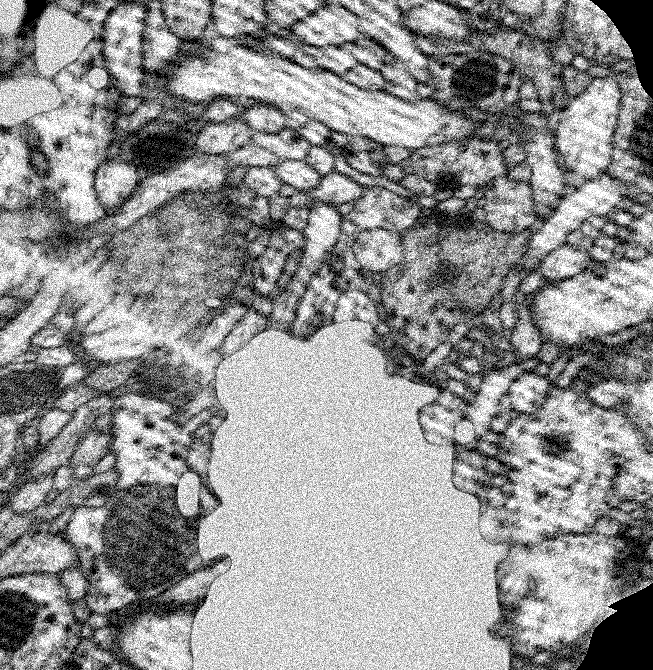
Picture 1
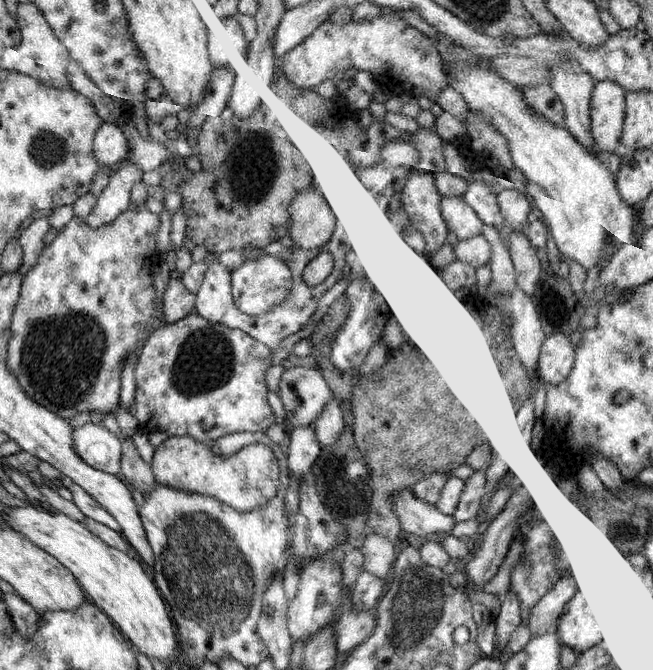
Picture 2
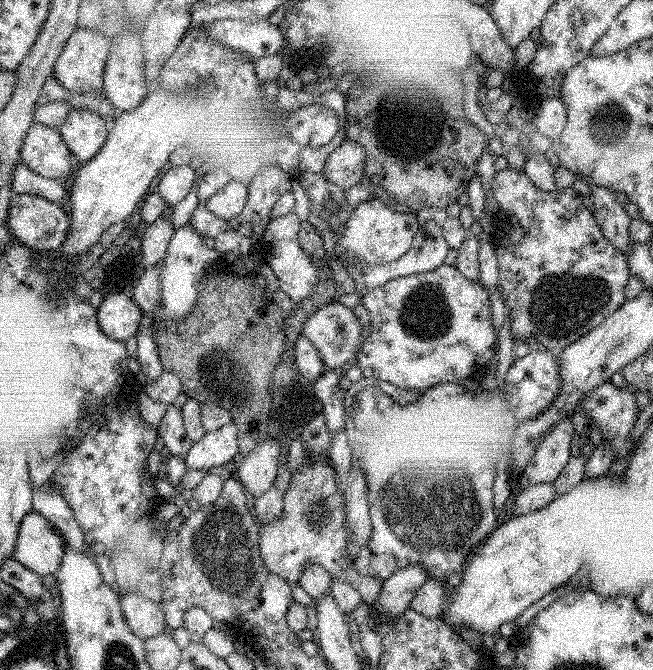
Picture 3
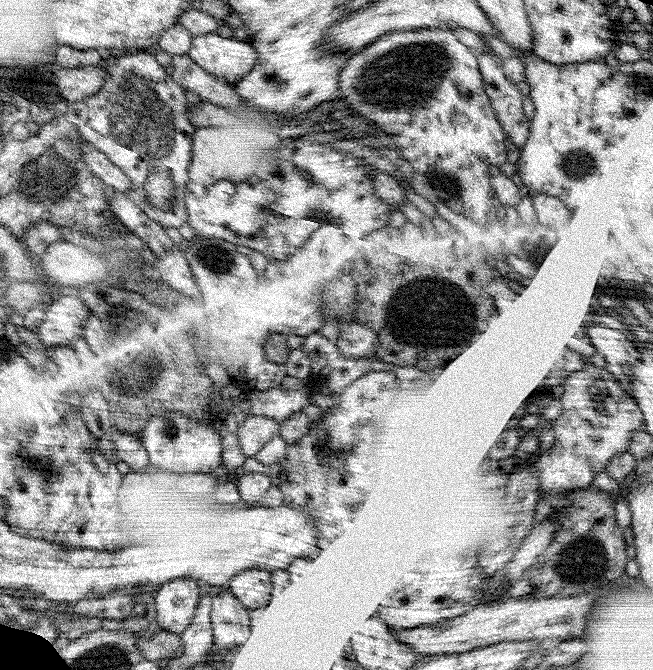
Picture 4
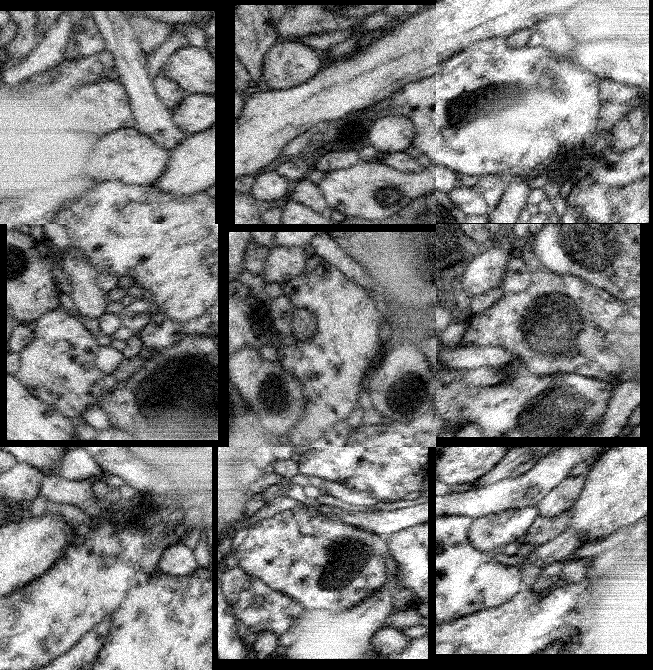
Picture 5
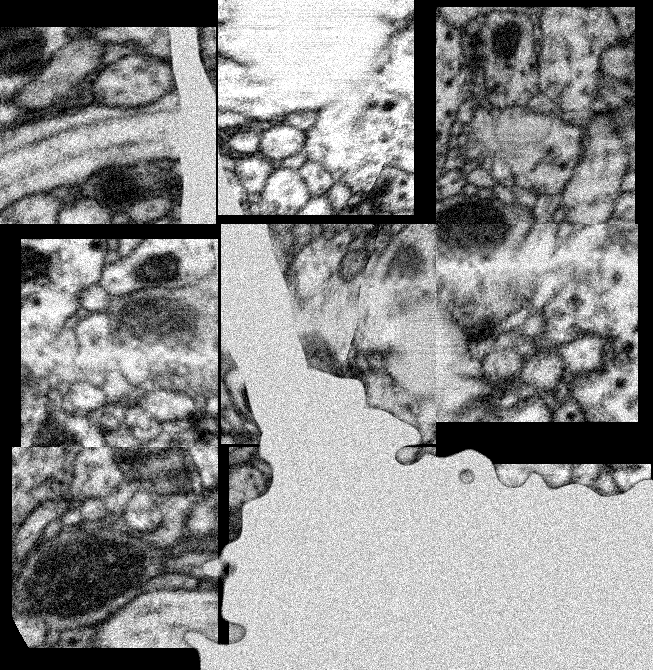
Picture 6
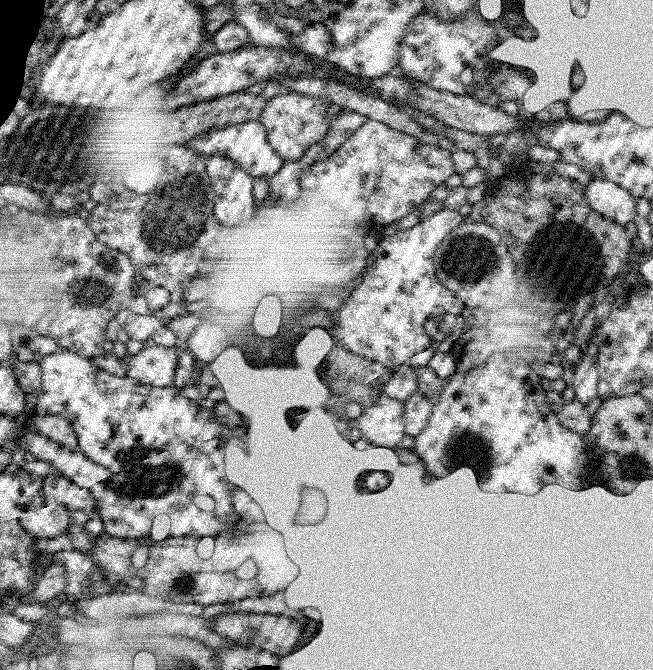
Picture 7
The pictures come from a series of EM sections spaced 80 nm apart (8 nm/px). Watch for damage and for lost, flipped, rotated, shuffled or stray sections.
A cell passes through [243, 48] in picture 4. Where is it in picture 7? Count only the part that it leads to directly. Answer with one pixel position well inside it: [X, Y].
[313, 39]

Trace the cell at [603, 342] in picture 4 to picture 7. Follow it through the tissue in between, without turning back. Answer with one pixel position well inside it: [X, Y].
[613, 201]

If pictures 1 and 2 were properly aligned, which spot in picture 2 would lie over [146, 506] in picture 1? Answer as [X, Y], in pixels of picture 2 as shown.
[230, 577]

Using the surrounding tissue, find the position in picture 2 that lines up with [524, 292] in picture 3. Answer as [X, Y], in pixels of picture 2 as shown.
[110, 343]

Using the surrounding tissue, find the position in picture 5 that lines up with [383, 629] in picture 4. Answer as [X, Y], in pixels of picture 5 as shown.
[126, 175]

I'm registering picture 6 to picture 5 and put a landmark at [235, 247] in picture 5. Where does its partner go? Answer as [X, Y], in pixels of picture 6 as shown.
[349, 166]

